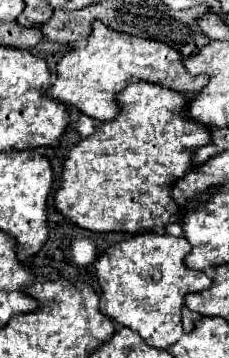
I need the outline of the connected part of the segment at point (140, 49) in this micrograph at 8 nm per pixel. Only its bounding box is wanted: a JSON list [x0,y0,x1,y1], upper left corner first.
[45,19,207,121]

